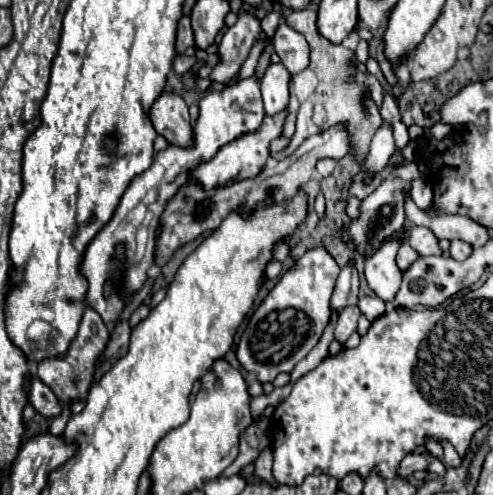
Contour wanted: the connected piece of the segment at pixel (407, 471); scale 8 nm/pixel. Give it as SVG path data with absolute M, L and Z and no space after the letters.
M412 453L412 455L406 455L402 459L396 475L402 477L402 479L408 479L414 471L426 471L426 467L428 467L428 455L416 455L416 453Z

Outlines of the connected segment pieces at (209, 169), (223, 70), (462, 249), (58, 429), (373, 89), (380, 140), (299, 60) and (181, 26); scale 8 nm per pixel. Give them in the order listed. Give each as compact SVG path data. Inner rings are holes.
M286 109L272 117L264 117L264 123L256 131L250 131L224 145L210 161L202 163L198 169L194 169L192 179L202 181L202 185L206 185L206 189L210 189L214 185L230 185L230 181L242 181L248 177L256 177L266 165L266 157L270 153L270 141L282 135L286 117L288 117Z
M240 13L236 25L232 25L226 31L218 47L218 63L214 65L210 79L226 85L240 71L258 33L260 33L260 21L250 13Z
M452 241L452 243L450 243L450 257L452 257L452 259L462 261L462 259L466 259L470 253L472 253L472 247L470 247L468 243L464 243L464 241Z
M72 402L63 404L62 412L60 413L60 415L52 419L51 425L48 428L48 432L52 433L53 435L63 434L66 428L66 424L68 423L72 414L70 411L71 404Z
M369 73L365 75L365 85L369 89L371 97L380 110L383 104L383 89L378 79Z
M380 127L372 139L372 147L370 147L370 155L366 157L364 165L368 171L380 171L382 167L388 165L390 155L394 153L394 139L392 139L392 131L388 127Z
M280 25L274 35L274 51L280 55L284 67L296 75L310 65L310 49L298 31L288 25Z
M182 17L178 23L178 37L176 37L176 53L184 53L188 47L194 45L194 37L192 37L192 27L190 27L190 19Z

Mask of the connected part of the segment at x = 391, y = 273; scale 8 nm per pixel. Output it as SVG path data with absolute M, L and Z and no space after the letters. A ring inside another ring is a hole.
M392 239L374 257L370 257L370 261L366 261L366 267L364 267L368 287L382 301L394 301L402 283L402 271L394 261L400 243L402 239Z

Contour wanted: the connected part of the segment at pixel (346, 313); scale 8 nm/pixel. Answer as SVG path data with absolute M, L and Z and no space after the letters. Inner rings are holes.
M354 305L354 307L344 307L340 317L338 317L338 325L336 325L336 331L334 331L334 337L336 341L344 343L354 331L356 331L356 323L358 323L358 317L360 317L360 309Z

